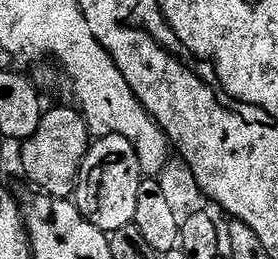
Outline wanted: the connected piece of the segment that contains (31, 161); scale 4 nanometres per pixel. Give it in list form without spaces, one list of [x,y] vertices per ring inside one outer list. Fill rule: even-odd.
[[[78,108],[51,109],[43,114],[37,131],[28,141],[22,142],[23,173],[48,197],[70,198],[75,191],[79,168],[93,140],[87,131],[87,120]]]

